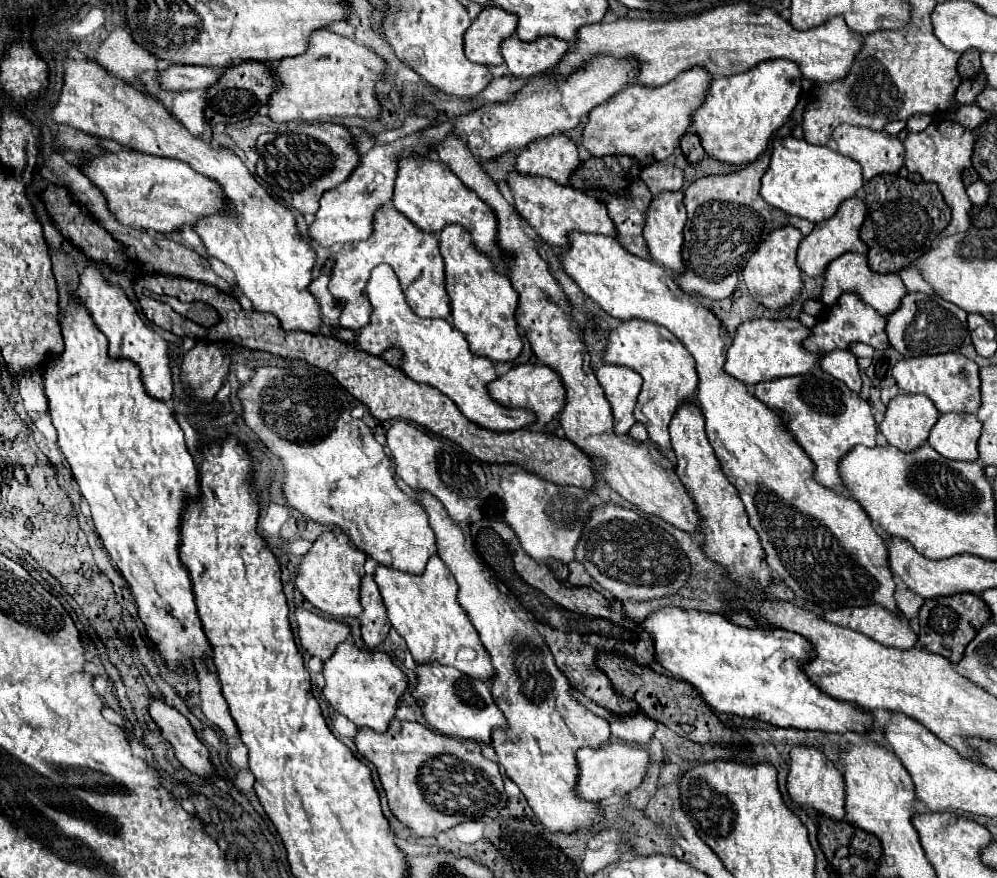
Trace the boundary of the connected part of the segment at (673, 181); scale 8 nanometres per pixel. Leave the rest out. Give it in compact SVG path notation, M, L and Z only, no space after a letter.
M655 163L651 167L645 167L641 171L641 181L649 187L649 191L657 197L659 193L665 191L675 191L681 189L683 183L683 171L675 165L665 165L665 163Z

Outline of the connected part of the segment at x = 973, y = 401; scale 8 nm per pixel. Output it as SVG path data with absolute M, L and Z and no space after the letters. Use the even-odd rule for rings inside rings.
M941 353L927 357L907 357L893 367L893 379L899 389L907 393L923 393L937 407L939 415L945 413L977 413L981 405L979 395L979 367L959 353Z

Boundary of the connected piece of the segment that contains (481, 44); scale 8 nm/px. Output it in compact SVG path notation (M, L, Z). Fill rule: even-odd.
M485 7L465 33L465 55L473 63L501 65L501 41L517 29L517 15L499 7Z

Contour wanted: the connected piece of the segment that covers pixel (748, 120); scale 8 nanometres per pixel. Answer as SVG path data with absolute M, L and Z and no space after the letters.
M787 59L763 61L745 73L717 77L711 83L707 101L693 113L689 131L695 131L701 137L709 157L731 165L753 163L767 149L771 135L789 121L799 99L801 77L799 65Z

